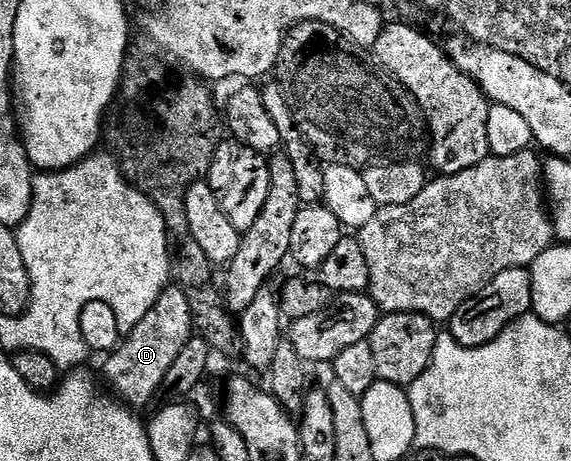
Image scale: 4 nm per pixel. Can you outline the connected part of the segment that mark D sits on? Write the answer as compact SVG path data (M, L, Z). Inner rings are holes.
M171 283L161 291L157 303L149 307L149 315L133 327L120 340L118 347L112 353L106 354L103 373L107 376L110 392L118 400L131 407L147 405L158 398L161 383L165 383L165 374L177 360L177 355L185 348L185 343L193 336L195 324L189 311L189 299L185 299L185 291Z

